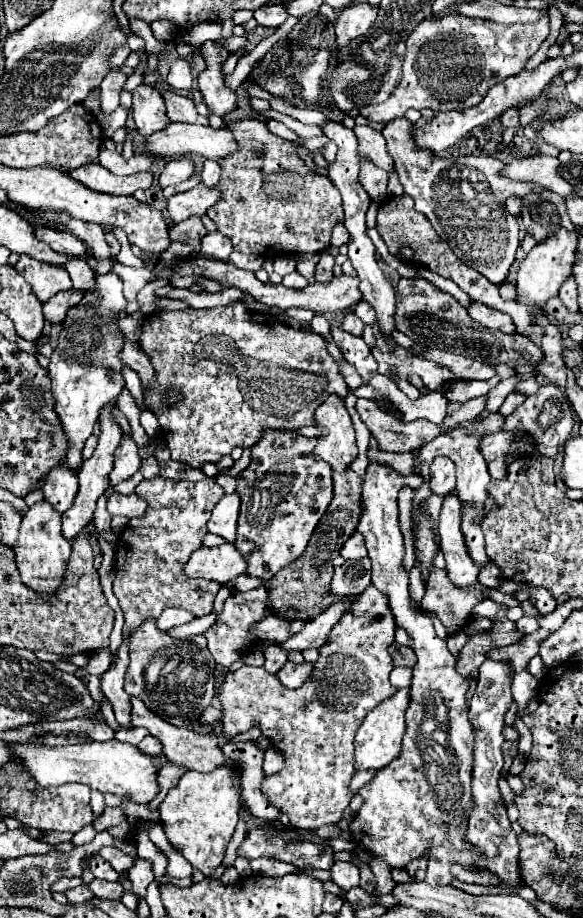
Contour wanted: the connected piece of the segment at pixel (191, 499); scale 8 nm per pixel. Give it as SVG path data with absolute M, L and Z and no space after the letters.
M164 477L144 479L136 487L136 495L148 501L148 509L142 517L134 517L126 523L124 531L118 535L116 543L116 559L114 559L114 595L120 601L124 611L124 631L122 631L122 645L118 647L116 659L110 669L102 675L102 691L110 699L116 721L122 727L130 725L130 697L122 689L124 673L128 669L130 657L126 645L130 645L130 629L138 629L146 617L160 617L166 607L182 607L196 617L212 613L214 597L220 589L214 581L190 581L182 577L182 569L194 549L202 547L202 539L208 533L206 521L214 505L224 497L224 489L214 479L204 479L198 483L192 481L172 481Z

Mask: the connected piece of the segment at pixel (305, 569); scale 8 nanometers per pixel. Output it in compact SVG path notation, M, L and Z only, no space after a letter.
M346 469L346 473L334 473L334 497L322 515L322 521L314 529L314 535L308 541L306 551L294 559L286 569L280 569L278 575L272 577L270 587L270 601L268 601L268 613L278 615L286 621L292 619L304 619L304 613L320 613L320 607L328 607L334 601L340 601L342 597L334 597L328 593L330 577L334 571L332 559L340 555L342 545L348 541L348 537L356 531L362 507L360 507L360 495L362 495L362 477L356 475L352 469Z

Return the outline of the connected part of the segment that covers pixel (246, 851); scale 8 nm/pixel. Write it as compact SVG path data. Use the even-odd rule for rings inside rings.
M266 821L264 825L256 825L246 833L246 839L238 847L238 857L244 857L248 861L258 859L258 857L270 857L278 861L286 861L294 867L300 869L300 861L314 861L314 865L304 865L306 869L330 869L334 859L332 859L332 849L328 845L318 845L314 841L304 841L300 839L300 831L294 829L292 825L282 825L282 821Z

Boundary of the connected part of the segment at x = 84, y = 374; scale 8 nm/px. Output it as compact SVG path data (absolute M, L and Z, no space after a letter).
M106 273L102 277L96 275L96 289L86 293L82 301L70 309L66 321L60 325L58 345L50 357L48 375L52 379L52 391L56 397L56 413L70 441L66 463L72 469L82 465L80 451L84 441L94 431L94 423L98 421L102 405L114 401L126 387L122 377L126 363L118 357L124 349L126 337L116 325L122 317L128 315L126 305L128 301L122 293L122 279L114 277L114 273Z

